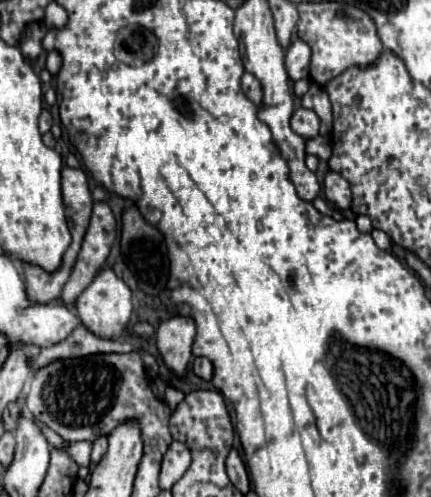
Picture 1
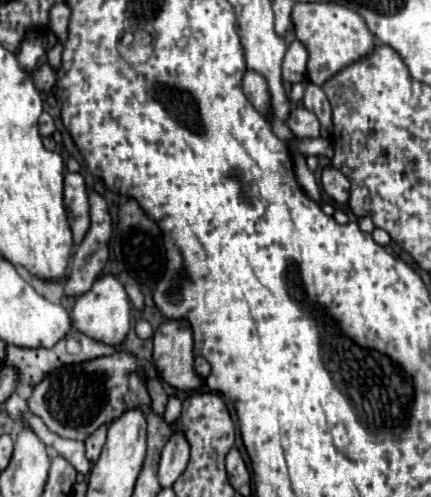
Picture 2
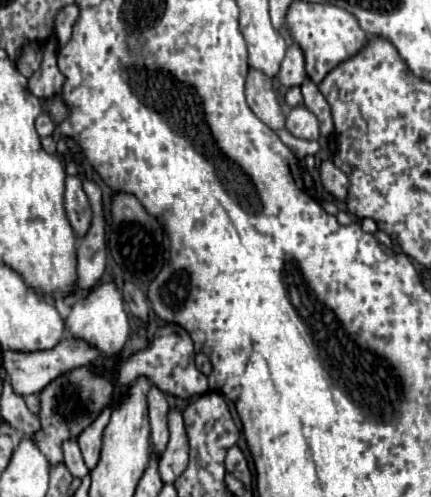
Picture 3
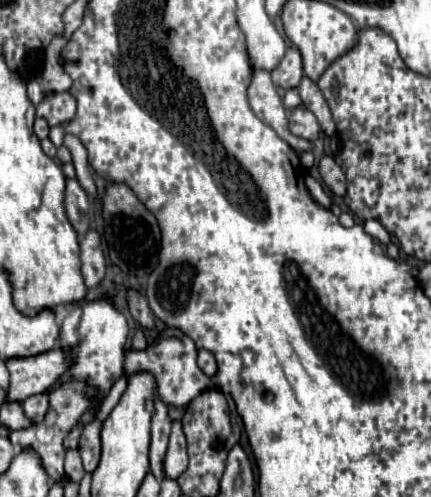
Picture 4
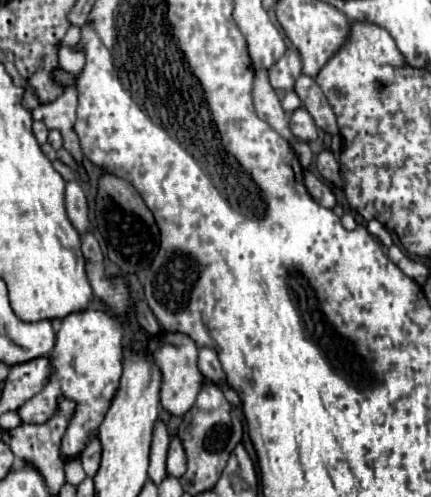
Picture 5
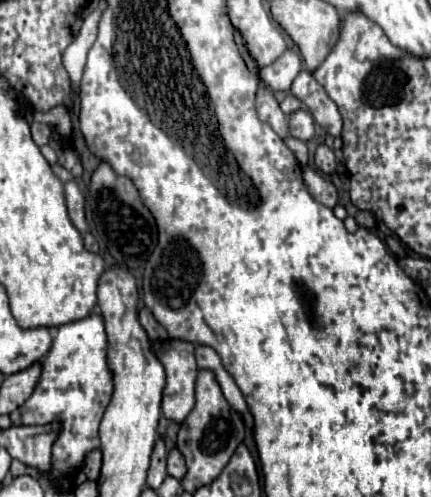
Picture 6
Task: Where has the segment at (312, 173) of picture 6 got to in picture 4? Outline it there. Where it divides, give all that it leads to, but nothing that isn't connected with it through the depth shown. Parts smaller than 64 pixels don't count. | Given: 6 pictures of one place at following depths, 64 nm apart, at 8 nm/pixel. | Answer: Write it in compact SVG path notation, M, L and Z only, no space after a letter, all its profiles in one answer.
M310 174L306 176L306 188L308 188L310 196L312 196L320 206L324 206L324 208L330 208L330 206L332 206L332 200L330 200L330 196L324 192L322 184L320 184L318 180L314 180Z

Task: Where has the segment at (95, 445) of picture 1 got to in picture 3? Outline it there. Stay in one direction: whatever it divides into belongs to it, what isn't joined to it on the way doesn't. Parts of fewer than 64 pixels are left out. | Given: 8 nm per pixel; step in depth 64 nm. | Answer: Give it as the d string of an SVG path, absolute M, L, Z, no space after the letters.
M116 402L108 404L100 416L78 436L78 446L80 446L80 452L84 456L84 462L86 466L92 470L96 464L98 464L98 458L100 458L100 448L102 448L102 430L106 428L108 424L108 418L112 414L112 408L114 408Z

